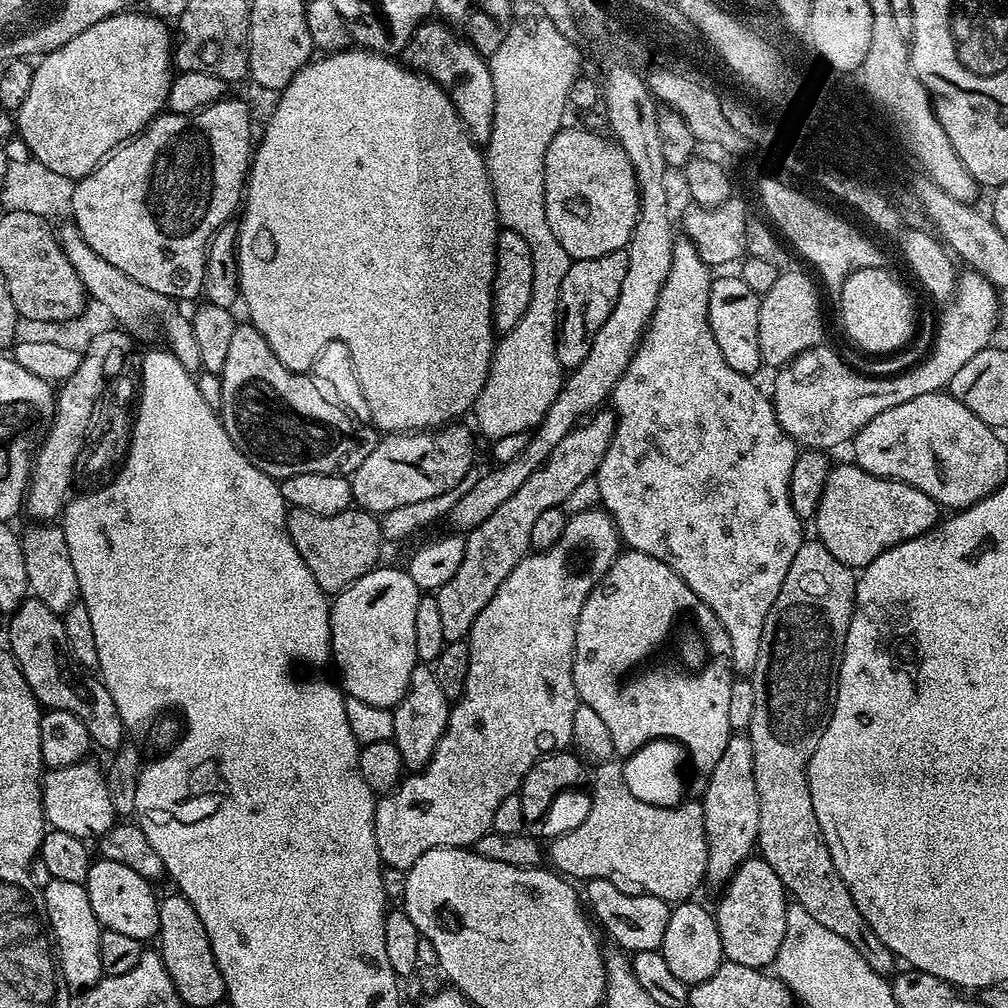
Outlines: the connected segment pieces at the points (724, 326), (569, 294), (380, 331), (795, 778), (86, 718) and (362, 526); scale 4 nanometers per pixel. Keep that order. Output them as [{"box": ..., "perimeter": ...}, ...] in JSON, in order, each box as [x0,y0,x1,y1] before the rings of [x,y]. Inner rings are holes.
[{"box":[708,274,762,377],"perimeter":[[[739,274],[732,276],[717,275],[710,286],[710,306],[708,321],[710,330],[714,330],[714,342],[718,342],[718,350],[722,350],[722,358],[738,374],[755,377],[756,371],[762,368],[760,347],[758,346],[758,310],[760,297],[746,282],[742,282]]]},{"box":[556,251,627,370],"perimeter":[[[627,251],[602,254],[598,258],[573,260],[560,291],[560,318],[556,322],[557,358],[564,370],[573,370],[590,353],[591,343],[600,326],[609,318],[618,302],[622,280],[626,277]]]},{"box":[236,46,502,434],"perimeter":[[[359,46],[349,47],[342,52],[320,54],[309,60],[307,66],[294,74],[292,81],[279,93],[276,105],[268,116],[268,125],[264,128],[264,137],[259,137],[252,153],[252,163],[248,166],[248,179],[242,197],[242,211],[238,216],[238,231],[236,233],[236,261],[238,262],[238,274],[240,275],[240,300],[248,307],[247,319],[266,338],[270,350],[291,372],[306,373],[308,359],[313,356],[324,341],[333,338],[342,338],[346,346],[350,346],[350,358],[354,362],[354,370],[358,374],[358,382],[362,386],[362,394],[366,394],[366,404],[370,406],[372,419],[381,433],[399,434],[402,432],[422,432],[433,428],[442,428],[461,419],[463,412],[466,414],[473,411],[473,404],[482,390],[482,386],[488,377],[488,368],[492,365],[492,353],[494,351],[494,321],[492,319],[492,283],[496,273],[496,235],[501,232],[502,225],[496,218],[496,203],[492,193],[492,183],[488,177],[488,162],[481,145],[472,138],[471,132],[464,126],[456,112],[456,107],[442,88],[439,88],[428,76],[419,70],[413,70],[405,66],[399,59],[390,56],[381,56],[378,52],[369,52]]]},{"box":[746,538,898,977],"perimeter":[[[808,538],[801,544],[798,554],[794,554],[794,562],[790,562],[786,582],[782,582],[782,590],[778,590],[778,598],[774,598],[774,606],[770,606],[770,614],[766,614],[766,622],[762,626],[762,650],[758,650],[758,662],[752,667],[750,673],[750,679],[754,686],[754,718],[750,718],[750,726],[746,730],[746,735],[754,750],[754,786],[758,786],[760,813],[758,814],[756,842],[759,855],[768,863],[770,870],[774,870],[774,874],[778,874],[778,878],[782,878],[785,892],[795,903],[801,904],[816,921],[822,922],[822,926],[826,926],[826,930],[834,930],[834,934],[838,934],[838,938],[846,938],[846,942],[850,942],[854,946],[854,950],[858,950],[858,954],[862,954],[862,958],[866,958],[870,970],[874,970],[879,976],[891,977],[897,971],[898,957],[886,947],[882,938],[878,938],[878,934],[874,934],[874,930],[870,930],[870,926],[865,924],[854,898],[850,898],[850,890],[846,886],[846,882],[842,882],[842,874],[838,874],[838,870],[834,870],[834,858],[830,858],[830,850],[826,846],[824,835],[818,826],[818,818],[814,818],[814,802],[810,802],[810,786],[808,785],[808,763],[814,750],[818,750],[818,742],[830,722],[832,711],[836,705],[840,663],[844,657],[844,643],[846,634],[850,630],[850,618],[856,605],[857,579],[857,573],[853,569],[847,568],[842,562],[838,562],[838,558],[834,558],[834,554],[830,554],[830,550],[826,550],[826,546],[820,543],[819,539]]]},{"box":[7,598,126,754],"perimeter":[[[29,598],[22,601],[16,612],[11,613],[9,620],[12,621],[8,624],[7,647],[18,662],[18,666],[22,670],[22,678],[26,678],[37,702],[48,710],[57,708],[74,714],[80,719],[82,726],[86,726],[88,737],[97,749],[99,747],[105,748],[108,754],[115,753],[125,743],[124,728],[126,728],[126,722],[122,718],[122,714],[118,714],[118,706],[114,702],[114,698],[110,698],[110,690],[106,690],[103,680],[84,670],[77,671],[77,676],[71,676],[68,673],[70,649],[61,613],[50,610],[50,606],[46,606],[38,599]]]},{"box":[288,506,386,594],"perimeter":[[[355,506],[342,514],[310,514],[310,510],[291,509],[288,533],[302,554],[302,562],[314,574],[314,582],[325,594],[341,592],[381,563],[380,547],[386,544],[380,521],[373,513]]]}]

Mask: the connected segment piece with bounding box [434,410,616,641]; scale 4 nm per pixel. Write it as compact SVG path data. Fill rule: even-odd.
M600 410L591 420L592 424L581 423L572 428L566 438L562 438L562 442L554 446L548 461L538 470L534 470L534 474L530 474L530 478L526 478L526 482L518 486L517 492L506 498L506 502L502 502L502 506L498 506L498 510L494 510L494 514L490 514L490 518L482 522L482 526L467 533L462 566L458 566L458 571L455 572L454 578L450 578L450 582L446 582L434 592L442 617L442 634L445 641L467 637L478 614L482 614L486 602L494 598L498 586L506 582L520 559L529 555L532 548L530 529L534 527L534 522L538 522L538 514L561 507L579 483L595 477L616 429L616 413Z

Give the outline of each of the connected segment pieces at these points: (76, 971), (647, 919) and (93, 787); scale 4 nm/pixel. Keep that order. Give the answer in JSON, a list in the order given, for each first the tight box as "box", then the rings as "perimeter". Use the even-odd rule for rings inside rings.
[{"box":[42,880,102,990],"perimeter":[[[51,880],[42,891],[50,935],[58,953],[58,963],[60,972],[64,975],[64,983],[72,990],[93,988],[102,979],[98,962],[98,938],[102,929],[94,909],[90,907],[87,887],[78,882]]]},{"box":[586,880,672,954],"perimeter":[[[589,880],[586,888],[586,904],[595,923],[612,935],[617,949],[628,954],[660,950],[662,938],[666,935],[666,922],[670,922],[672,913],[669,901],[646,894],[626,894],[626,890],[618,890],[618,886],[609,880]]]},{"box":[40,762,117,842],"perimeter":[[[81,762],[65,768],[54,768],[45,771],[42,777],[40,797],[44,803],[45,821],[55,831],[74,834],[85,842],[99,838],[117,823],[114,802],[110,802],[108,781],[102,768],[96,764]]]}]

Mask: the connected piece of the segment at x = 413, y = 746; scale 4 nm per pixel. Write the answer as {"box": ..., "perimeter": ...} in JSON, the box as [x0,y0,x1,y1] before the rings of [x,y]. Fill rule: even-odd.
{"box":[391,663,450,770],"perimeter":[[[417,663],[416,669],[410,674],[408,693],[392,709],[394,734],[391,741],[398,746],[405,769],[419,770],[428,765],[448,725],[449,711],[450,702],[446,694],[442,694],[442,686],[438,686],[435,671],[429,665]]]}

